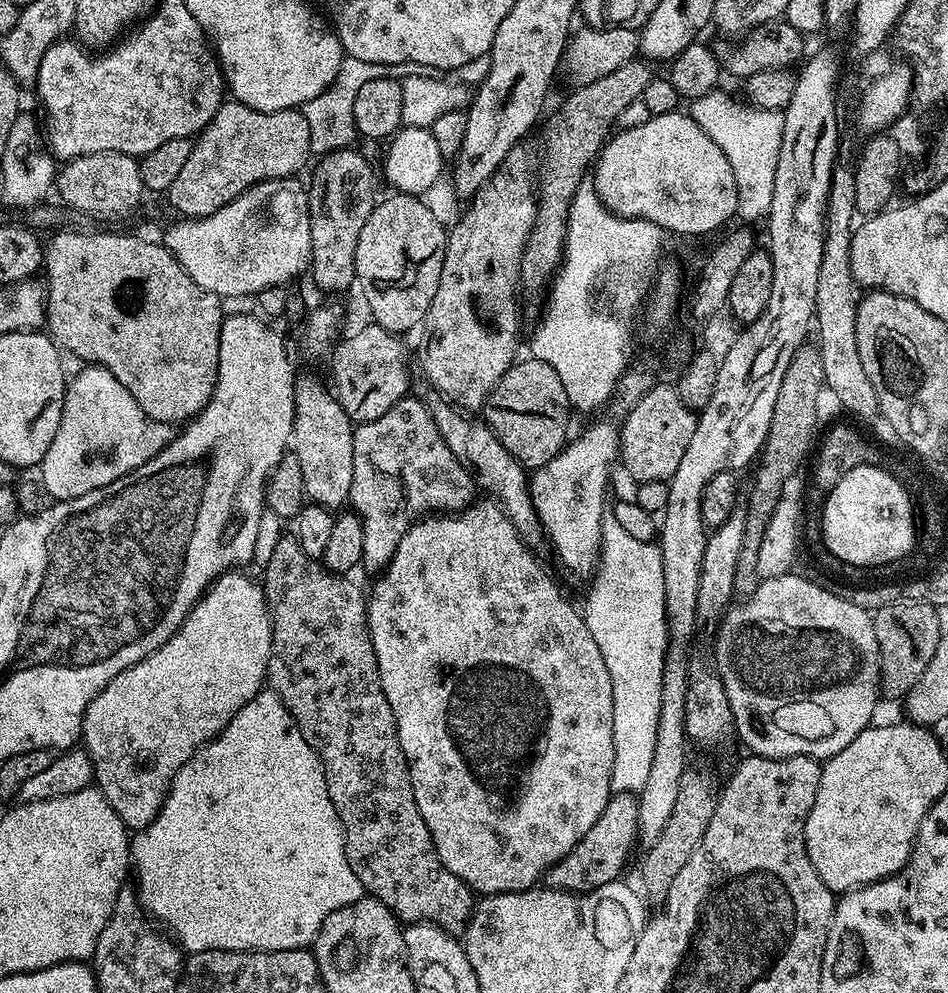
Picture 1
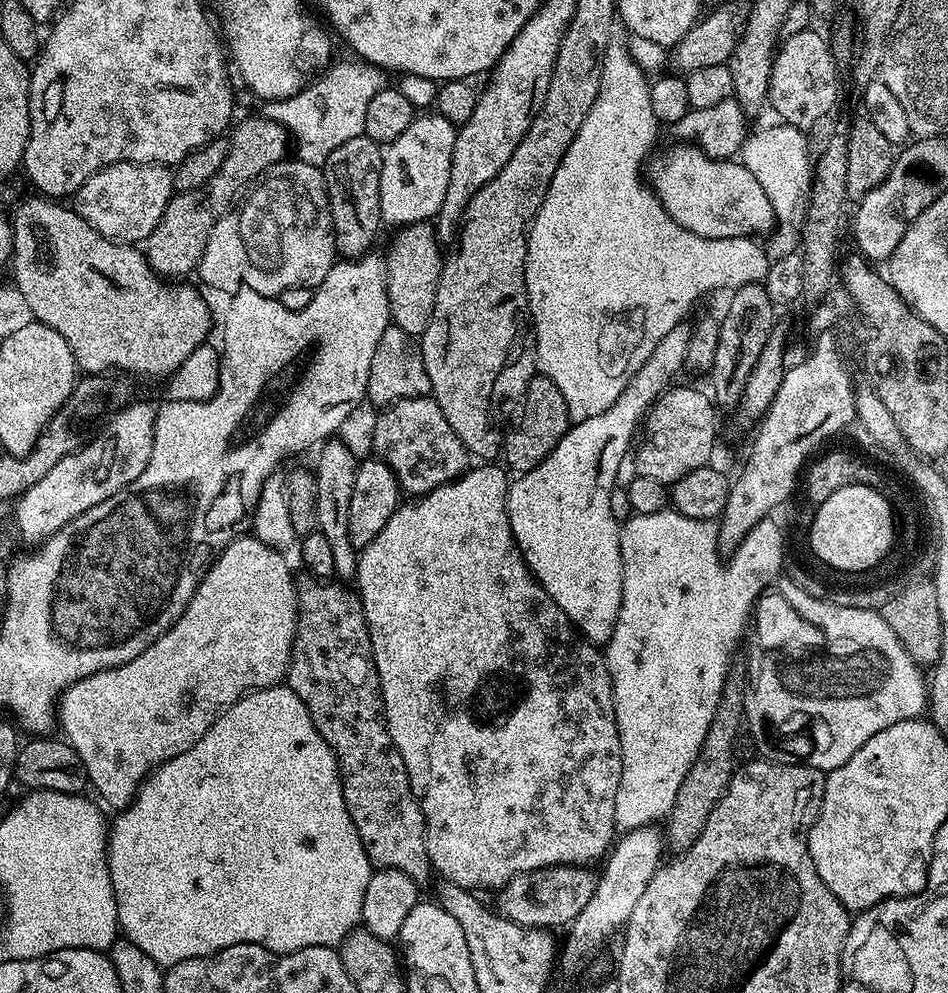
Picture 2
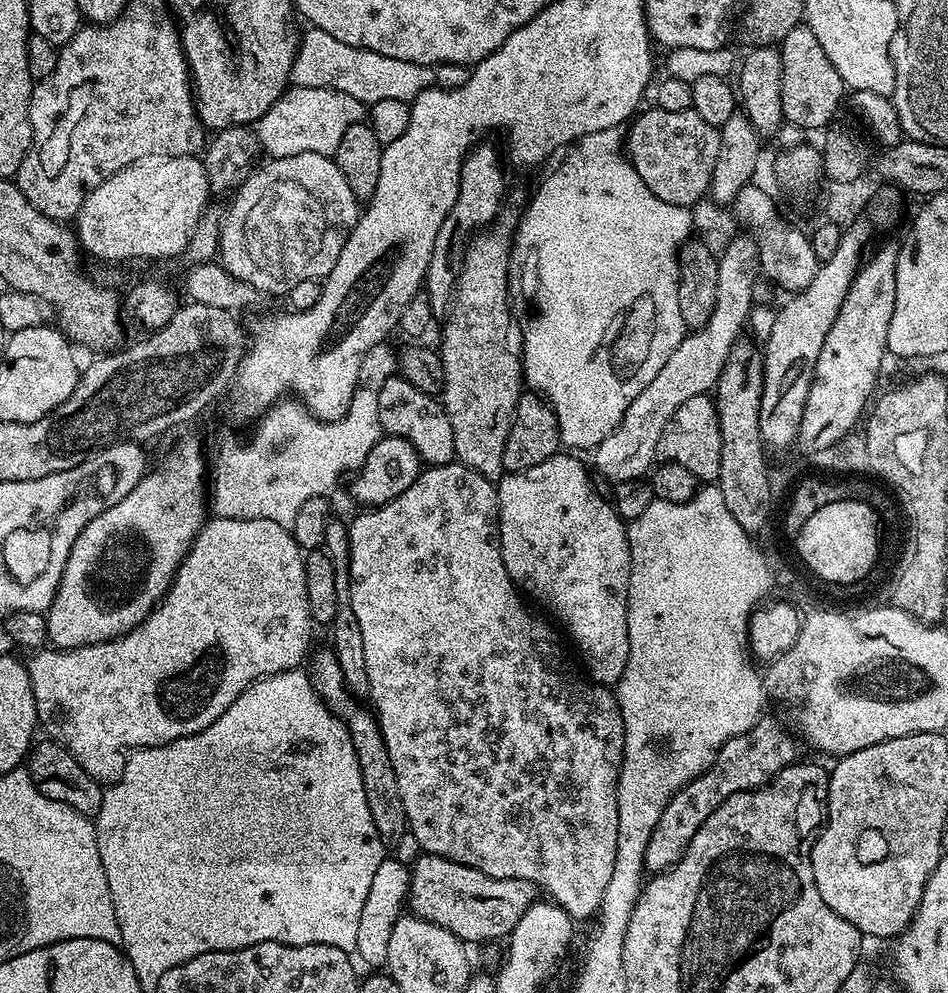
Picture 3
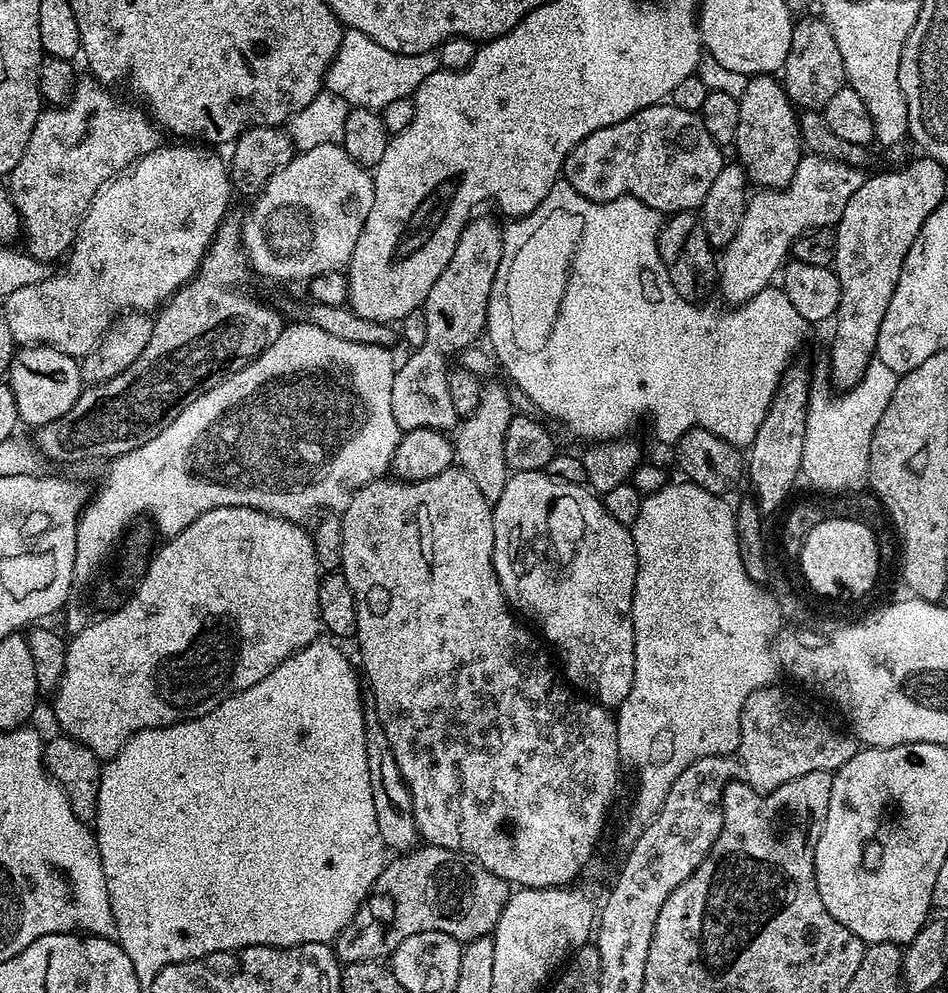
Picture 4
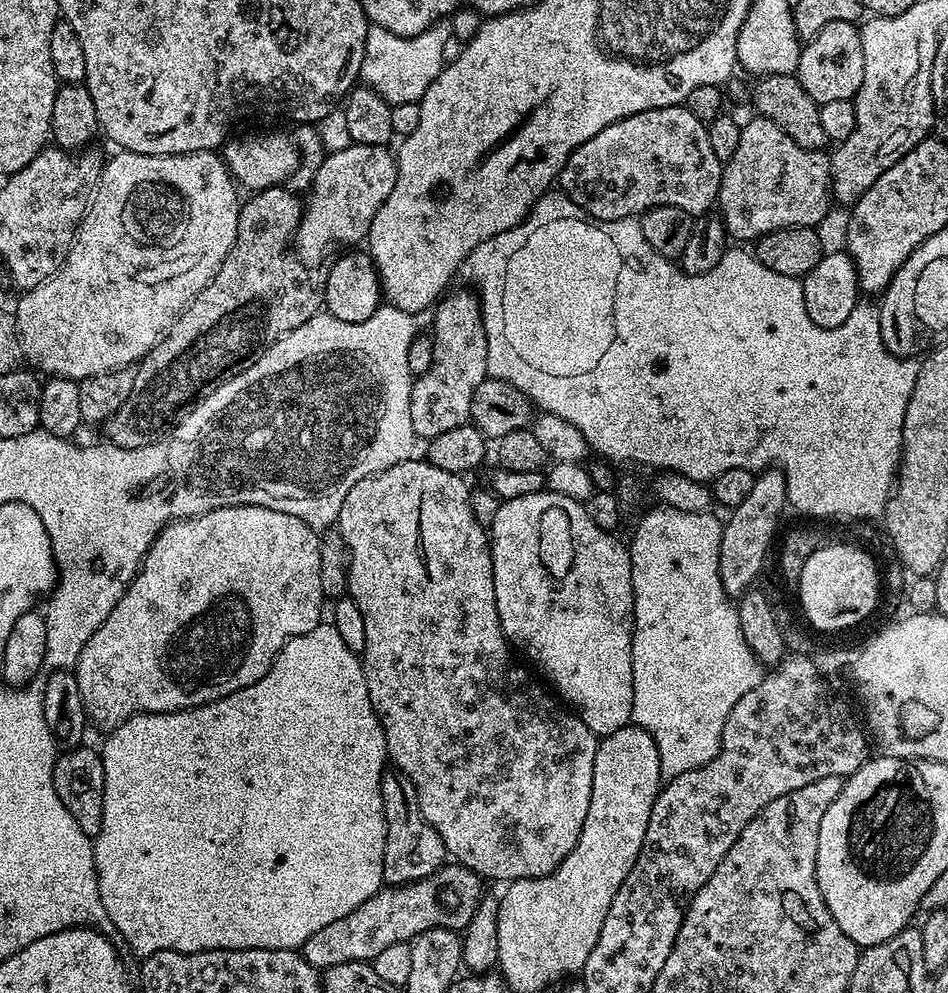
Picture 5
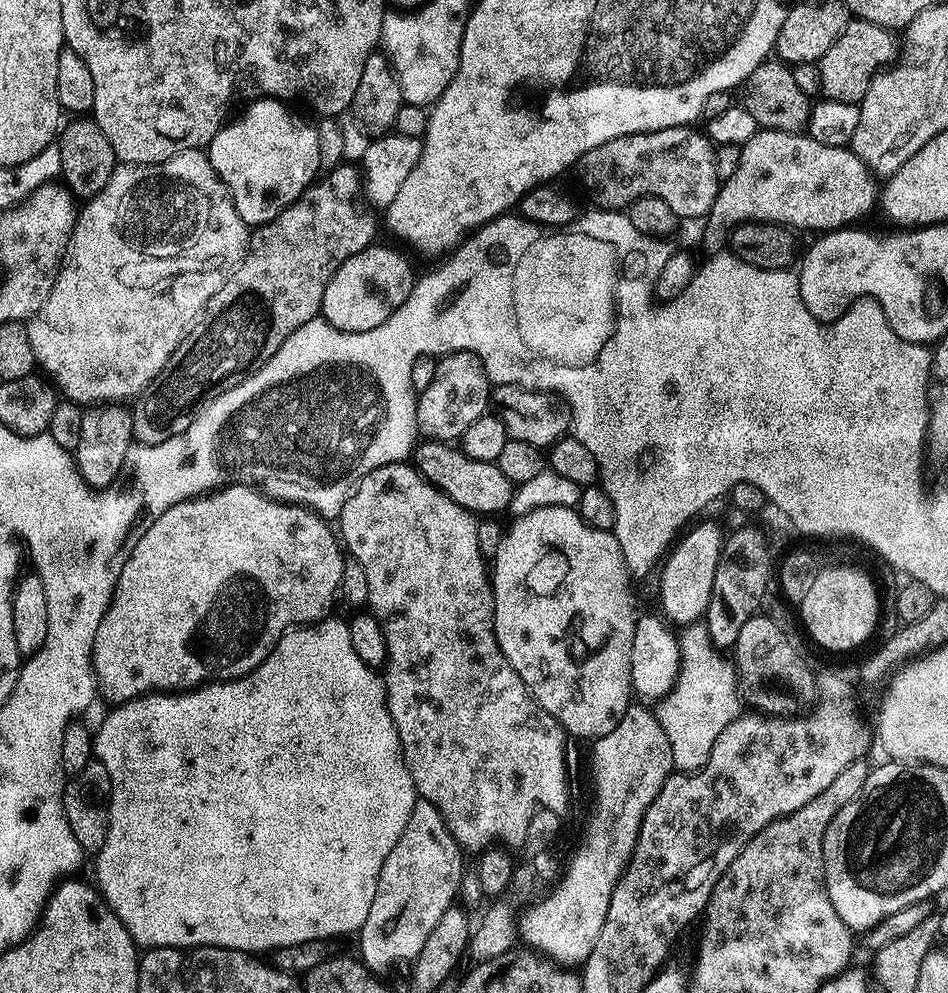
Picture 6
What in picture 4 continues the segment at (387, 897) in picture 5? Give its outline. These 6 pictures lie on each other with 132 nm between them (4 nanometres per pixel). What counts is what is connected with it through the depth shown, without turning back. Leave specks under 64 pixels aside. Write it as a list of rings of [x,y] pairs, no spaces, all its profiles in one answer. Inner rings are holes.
[[[430,843],[392,859],[378,874],[354,923],[336,935],[334,951],[341,965],[359,960],[383,961],[410,934],[419,932],[441,932],[461,942],[495,933],[510,895],[508,881],[490,874],[476,860]],[[352,932],[356,935],[353,940]]]

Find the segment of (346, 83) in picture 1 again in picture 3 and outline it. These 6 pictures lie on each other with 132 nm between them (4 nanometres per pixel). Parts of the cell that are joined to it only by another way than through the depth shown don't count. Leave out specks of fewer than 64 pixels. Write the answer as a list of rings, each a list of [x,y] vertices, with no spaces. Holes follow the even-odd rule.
[[[294,86],[262,118],[255,121],[254,131],[263,153],[271,159],[294,157],[295,154],[304,153],[332,156],[335,155],[346,130],[359,123],[365,114],[366,106],[345,91]]]

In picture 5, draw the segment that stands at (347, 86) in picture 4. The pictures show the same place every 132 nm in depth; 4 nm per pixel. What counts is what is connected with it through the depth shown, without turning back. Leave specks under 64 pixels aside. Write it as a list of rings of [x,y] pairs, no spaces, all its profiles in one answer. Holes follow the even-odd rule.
[[[444,22],[433,24],[417,36],[395,36],[384,28],[369,27],[366,34],[366,54],[360,67],[360,80],[390,105],[418,102],[426,94],[430,82],[434,82],[444,69],[444,47],[448,40],[450,41],[450,28]]]

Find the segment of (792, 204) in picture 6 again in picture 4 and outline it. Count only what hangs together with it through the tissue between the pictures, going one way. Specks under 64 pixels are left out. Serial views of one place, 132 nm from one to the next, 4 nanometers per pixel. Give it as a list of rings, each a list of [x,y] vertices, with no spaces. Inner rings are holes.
[[[765,74],[751,77],[745,92],[738,97],[740,109],[738,110],[738,134],[734,151],[737,152],[738,163],[744,168],[745,174],[753,185],[764,190],[785,188],[794,176],[794,170],[798,166],[802,155],[802,141],[798,135],[798,112],[791,100],[783,83],[775,75]]]

